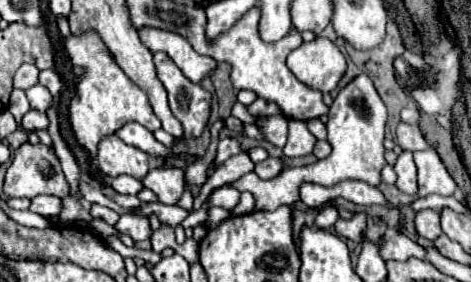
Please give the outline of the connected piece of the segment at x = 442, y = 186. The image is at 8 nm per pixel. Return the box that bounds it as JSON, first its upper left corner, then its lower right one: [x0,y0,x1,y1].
[413,147,455,197]

